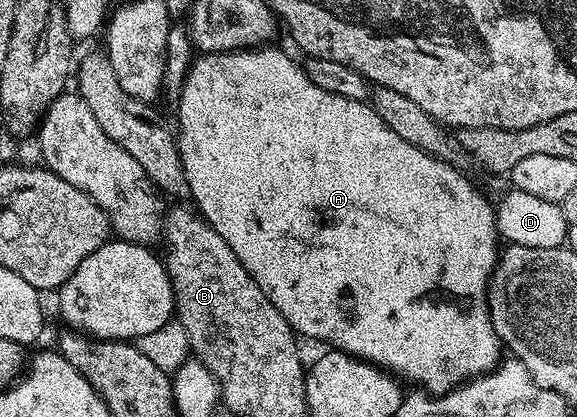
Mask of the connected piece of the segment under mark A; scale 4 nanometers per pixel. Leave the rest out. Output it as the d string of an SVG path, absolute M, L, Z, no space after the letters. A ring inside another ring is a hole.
M266 45L256 49L227 51L221 54L202 54L188 69L188 75L179 94L181 104L177 107L175 134L177 137L177 147L181 150L185 180L188 181L191 199L194 199L192 202L195 204L201 218L207 220L213 226L215 233L219 233L219 237L223 237L223 241L227 241L227 245L231 245L231 253L235 253L235 257L239 257L241 264L253 274L253 279L259 285L259 289L263 289L263 293L272 301L275 309L279 309L283 313L283 317L293 326L294 332L298 336L304 337L306 335L309 339L322 339L323 342L329 343L325 345L328 345L330 348L346 351L348 355L353 355L357 359L363 359L367 363L374 363L376 367L382 368L394 376L402 377L401 375L406 375L411 382L418 383L421 386L418 388L424 389L433 395L444 395L446 391L451 391L454 387L460 387L470 377L489 374L503 359L503 354L501 355L503 344L501 338L495 333L493 322L489 320L489 300L487 298L489 276L493 274L493 268L497 265L499 254L499 246L497 247L497 243L499 244L497 212L494 204L492 202L489 204L488 197L463 172L456 171L457 167L452 162L445 162L434 155L429 155L415 145L403 140L402 137L399 137L399 134L393 132L377 116L368 102L351 101L347 97L339 97L335 93L327 93L327 89L319 89L319 85L315 85L315 81L302 64L300 67L287 52L280 51L275 46Z

